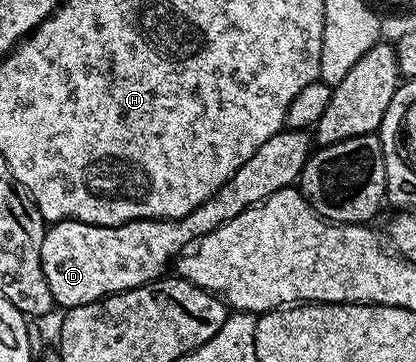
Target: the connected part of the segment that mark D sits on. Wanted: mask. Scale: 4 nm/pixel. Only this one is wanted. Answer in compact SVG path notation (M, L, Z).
M285 128L278 131L210 200L203 202L194 212L190 212L184 218L143 218L117 226L99 226L98 224L86 224L73 218L67 218L64 222L53 222L45 229L42 240L42 272L46 276L46 284L50 284L50 296L57 307L71 308L97 302L100 298L108 298L112 294L120 294L123 290L133 290L144 286L148 282L155 282L157 278L169 269L170 263L179 258L185 250L189 249L199 238L214 232L226 220L234 220L238 212L248 210L251 206L257 206L265 202L268 197L279 190L289 189L299 179L302 168L308 163L308 155L314 149L313 139L307 129Z

